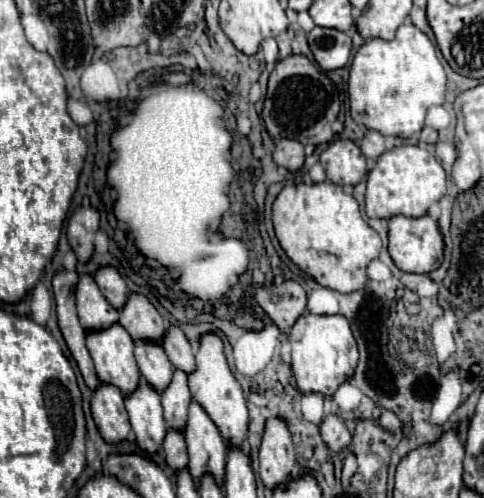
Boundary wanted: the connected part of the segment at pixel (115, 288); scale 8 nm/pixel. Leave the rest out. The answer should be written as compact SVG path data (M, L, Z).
M100 266L94 272L96 284L100 286L102 294L108 298L108 302L112 302L112 306L116 306L116 310L120 310L120 306L124 306L128 292L126 292L126 282L122 280L120 272L114 266Z

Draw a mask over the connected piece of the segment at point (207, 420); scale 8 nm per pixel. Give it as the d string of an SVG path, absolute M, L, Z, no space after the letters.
M190 402L188 422L182 430L188 446L192 478L200 482L200 474L204 470L212 470L216 478L224 478L224 466L226 466L226 446L224 438L218 430L218 426L212 422L212 418L206 414L206 410L198 402Z

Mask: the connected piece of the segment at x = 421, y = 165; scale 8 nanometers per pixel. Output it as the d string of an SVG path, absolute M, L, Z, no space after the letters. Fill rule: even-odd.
M396 146L384 152L368 174L366 184L366 214L368 218L392 218L396 214L420 216L426 214L430 204L446 194L446 172L442 164L420 146Z

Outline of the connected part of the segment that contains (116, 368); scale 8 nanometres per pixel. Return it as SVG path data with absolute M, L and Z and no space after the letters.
M112 324L104 330L86 332L86 346L94 360L100 382L120 386L124 394L140 382L140 370L134 360L134 342L124 326Z

